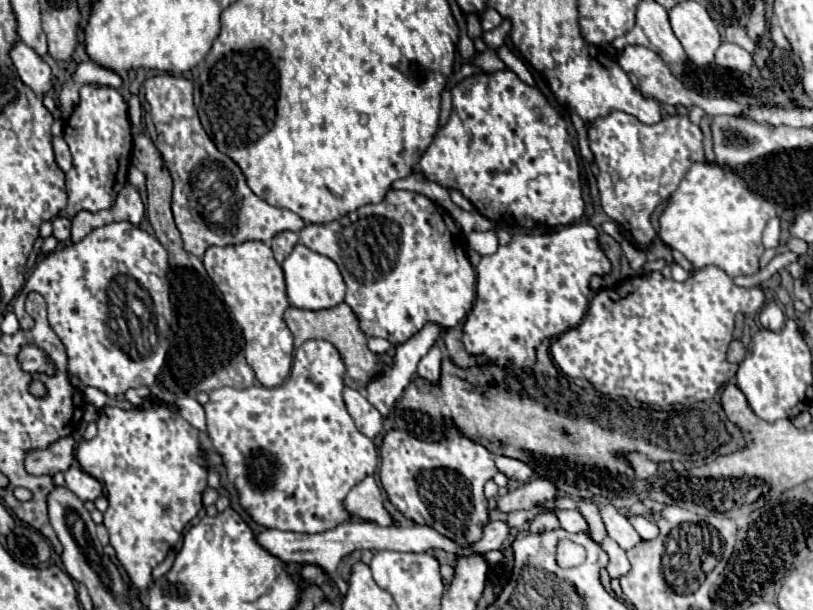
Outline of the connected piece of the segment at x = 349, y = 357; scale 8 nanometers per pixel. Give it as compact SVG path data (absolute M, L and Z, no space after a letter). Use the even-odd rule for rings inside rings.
M345 302L335 308L317 310L317 312L301 310L301 308L287 308L285 322L295 338L295 346L301 346L305 340L313 338L313 340L327 340L339 350L339 354L345 362L345 368L347 368L345 378L343 378L345 386L353 386L355 390L363 390L365 382L369 382L369 378L373 378L373 374L377 374L377 370L381 370L381 366L383 366L383 362L379 362L379 358L367 348L367 336L361 334L361 328L357 326L357 318Z

